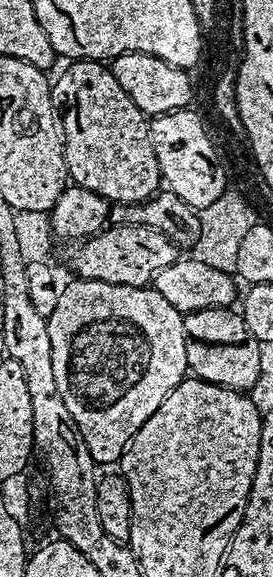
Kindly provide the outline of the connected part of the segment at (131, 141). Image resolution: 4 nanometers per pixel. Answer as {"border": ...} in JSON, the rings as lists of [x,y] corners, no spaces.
{"border":[[[74,59],[69,68],[52,84],[54,100],[65,112],[60,112],[59,127],[65,144],[65,170],[76,186],[91,189],[108,199],[110,204],[139,203],[156,195],[163,180],[159,161],[149,136],[149,119],[123,93],[123,85],[115,81],[112,70],[104,62],[95,59]]]}

